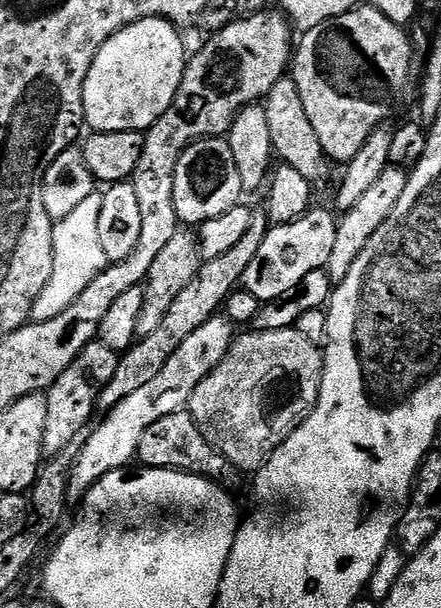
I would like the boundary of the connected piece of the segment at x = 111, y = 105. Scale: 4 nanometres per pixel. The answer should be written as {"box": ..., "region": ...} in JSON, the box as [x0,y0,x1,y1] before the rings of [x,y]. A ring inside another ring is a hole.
{"box":[84,19,188,133],"region":[[[141,19],[104,41],[84,81],[84,123],[91,132],[145,133],[170,108],[188,62],[178,31],[167,19]]]}

